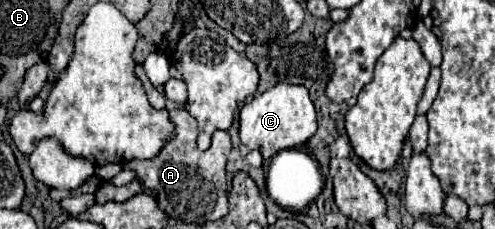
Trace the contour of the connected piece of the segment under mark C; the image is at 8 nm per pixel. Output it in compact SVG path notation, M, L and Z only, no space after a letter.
M278 83L270 91L248 101L240 111L240 141L248 149L258 149L268 161L278 151L304 145L316 133L316 109L306 87Z

